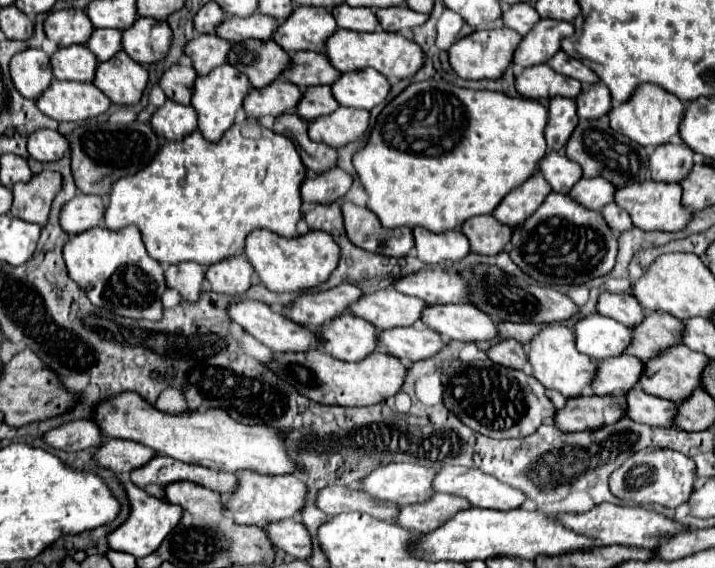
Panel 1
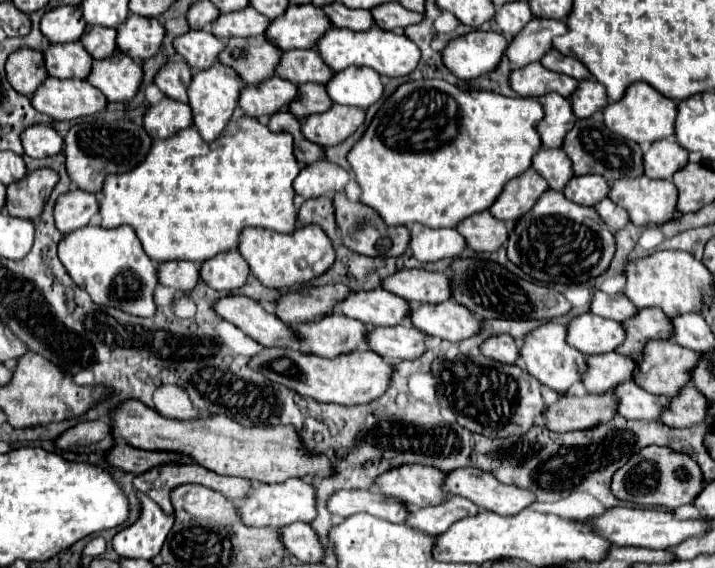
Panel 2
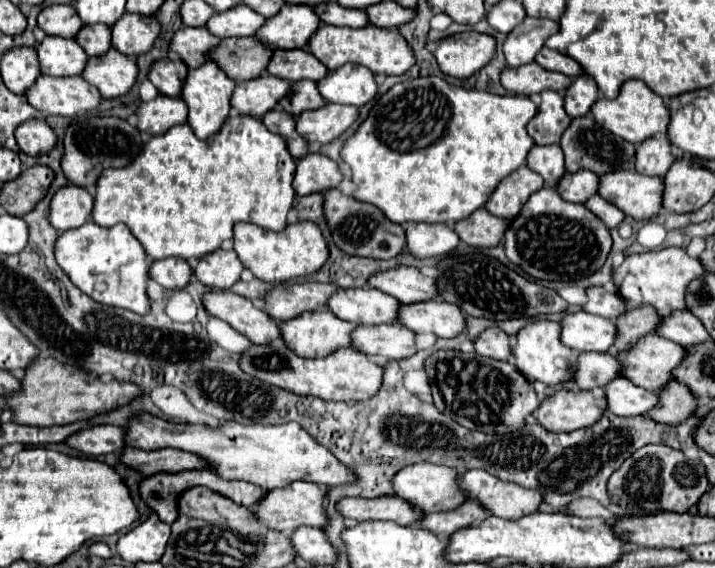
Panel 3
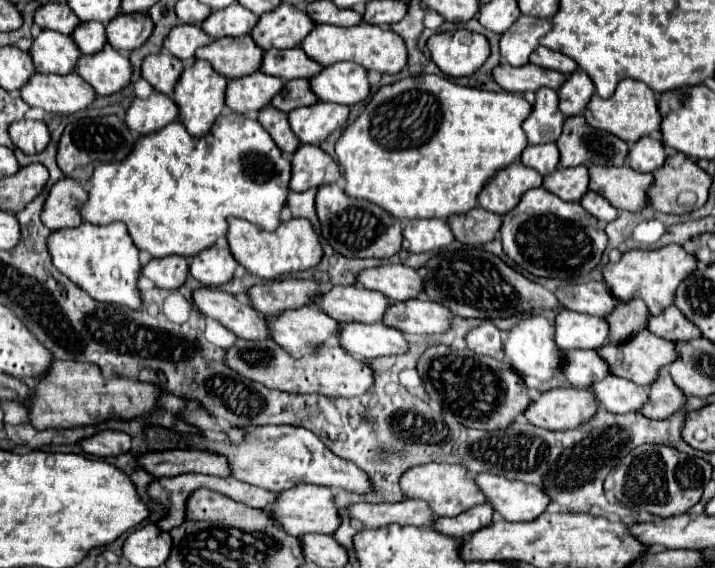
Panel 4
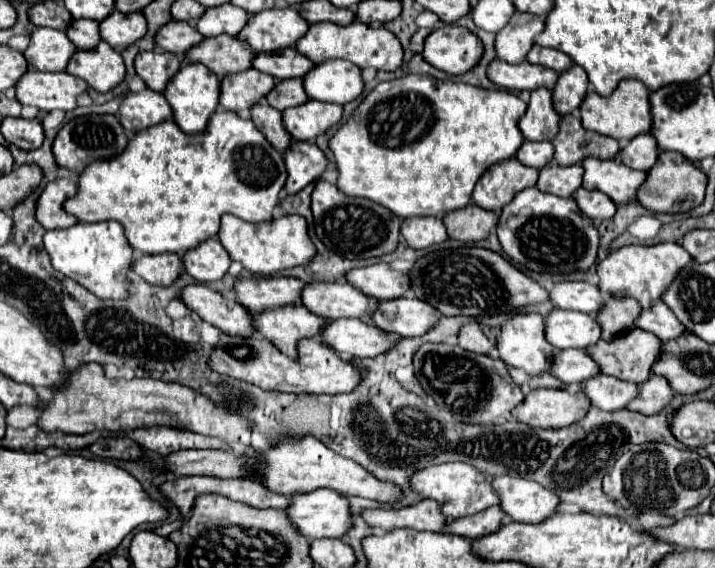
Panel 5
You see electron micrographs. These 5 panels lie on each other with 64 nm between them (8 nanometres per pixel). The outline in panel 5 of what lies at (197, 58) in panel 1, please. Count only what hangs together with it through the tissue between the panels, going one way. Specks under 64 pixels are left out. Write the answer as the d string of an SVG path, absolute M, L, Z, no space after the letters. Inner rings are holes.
M168 22L156 34L156 46L164 48L166 52L172 52L176 56L186 56L186 52L202 40L204 40L204 36L188 22Z

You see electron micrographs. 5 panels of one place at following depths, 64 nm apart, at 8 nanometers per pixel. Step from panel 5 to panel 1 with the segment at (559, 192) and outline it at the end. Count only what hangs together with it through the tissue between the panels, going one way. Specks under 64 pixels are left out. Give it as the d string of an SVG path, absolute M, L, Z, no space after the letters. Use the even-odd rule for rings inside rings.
M582 178L574 190L570 190L570 198L574 198L578 204L586 206L588 210L600 212L606 204L614 202L616 188L606 182L606 178Z

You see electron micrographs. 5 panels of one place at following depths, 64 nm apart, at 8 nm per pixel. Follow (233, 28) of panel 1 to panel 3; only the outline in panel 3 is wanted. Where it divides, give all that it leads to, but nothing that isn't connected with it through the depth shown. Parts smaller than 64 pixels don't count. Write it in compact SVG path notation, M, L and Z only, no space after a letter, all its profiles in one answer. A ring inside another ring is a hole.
M238 4L234 10L226 10L220 14L214 14L206 28L210 34L218 36L220 40L228 38L228 36L256 36L258 28L266 22L266 18L262 18L258 12L250 10L244 4Z

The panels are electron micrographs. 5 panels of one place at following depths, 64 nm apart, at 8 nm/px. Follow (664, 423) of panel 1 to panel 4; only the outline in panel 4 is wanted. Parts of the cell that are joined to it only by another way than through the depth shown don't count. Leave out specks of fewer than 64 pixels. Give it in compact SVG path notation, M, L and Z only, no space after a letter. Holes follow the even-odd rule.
M606 376L602 382L590 386L596 394L598 402L612 414L628 414L640 412L640 408L648 402L648 388L628 382L626 378Z

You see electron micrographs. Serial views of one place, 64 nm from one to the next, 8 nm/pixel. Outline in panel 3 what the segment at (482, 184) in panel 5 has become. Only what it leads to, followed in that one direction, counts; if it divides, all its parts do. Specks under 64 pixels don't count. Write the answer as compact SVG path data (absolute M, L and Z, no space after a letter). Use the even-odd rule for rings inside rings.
M522 166L514 174L510 174L510 178L506 178L506 182L498 186L498 190L494 190L490 202L486 202L486 210L494 216L512 220L520 214L528 198L542 188L544 188L544 180L528 166Z

